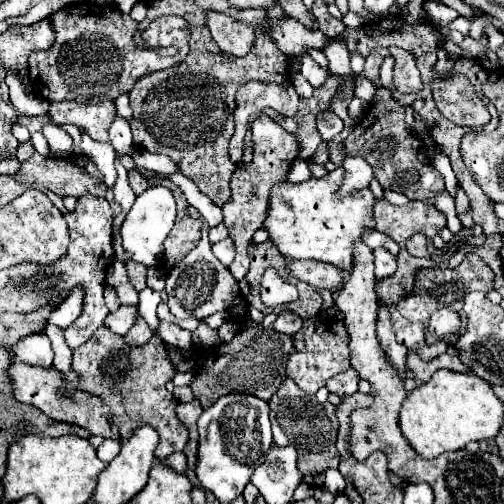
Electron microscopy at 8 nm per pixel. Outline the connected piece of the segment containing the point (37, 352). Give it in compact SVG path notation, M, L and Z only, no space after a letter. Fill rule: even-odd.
M40 333L40 335L26 335L22 337L14 347L10 347L12 355L16 361L22 361L26 365L36 365L36 367L52 367L54 351L50 347L50 339Z

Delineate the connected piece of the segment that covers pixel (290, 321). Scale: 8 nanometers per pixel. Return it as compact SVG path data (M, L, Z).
M282 311L280 315L278 315L278 319L274 321L274 329L276 331L280 331L280 333L284 333L284 335L296 335L300 329L302 329L302 325L304 325L304 321L296 315L296 313L292 313L292 311Z

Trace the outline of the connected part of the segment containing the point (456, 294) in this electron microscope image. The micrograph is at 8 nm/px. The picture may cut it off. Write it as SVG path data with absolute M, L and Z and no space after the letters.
M468 253L456 269L446 269L446 271L442 271L442 269L418 269L416 277L414 277L414 289L396 303L396 309L408 321L426 321L436 309L448 307L460 315L460 333L463 333L466 326L463 327L467 325L466 314L462 311L464 295L470 291L488 293L488 291L492 291L492 281L494 281L494 273L488 269L488 265L476 253Z

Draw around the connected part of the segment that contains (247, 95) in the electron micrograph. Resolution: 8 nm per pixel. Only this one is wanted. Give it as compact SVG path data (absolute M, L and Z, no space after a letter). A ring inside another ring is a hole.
M250 81L244 87L240 87L236 93L236 111L234 111L236 131L230 139L232 161L242 163L242 141L254 115L258 115L266 107L272 107L274 111L286 117L294 117L298 109L298 101L300 97L294 91L292 81L286 81L284 85L276 85L276 83L264 85L258 81Z

